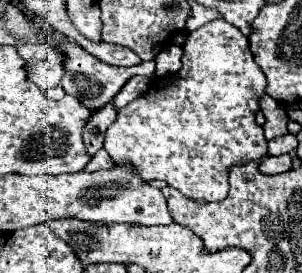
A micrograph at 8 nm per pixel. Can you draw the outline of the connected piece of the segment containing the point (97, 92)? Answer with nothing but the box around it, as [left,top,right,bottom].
[60,39,156,111]

